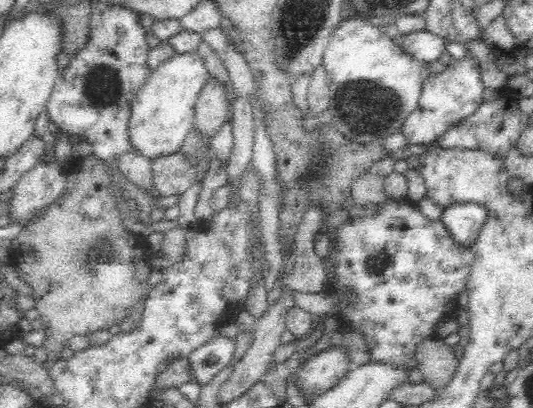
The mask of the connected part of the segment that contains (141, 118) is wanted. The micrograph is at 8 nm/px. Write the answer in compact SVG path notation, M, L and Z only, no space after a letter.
M197 52L175 54L149 74L131 102L127 131L132 149L150 160L173 155L193 130L200 87L209 75Z

